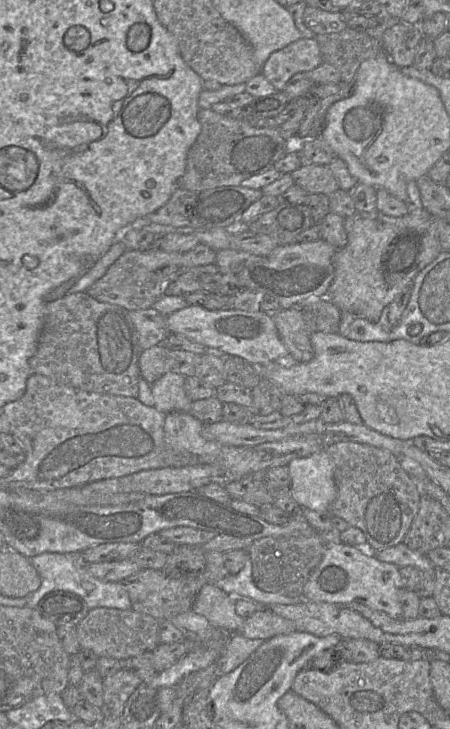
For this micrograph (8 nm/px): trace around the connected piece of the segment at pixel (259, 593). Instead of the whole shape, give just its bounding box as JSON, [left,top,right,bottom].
[215,557,305,608]

